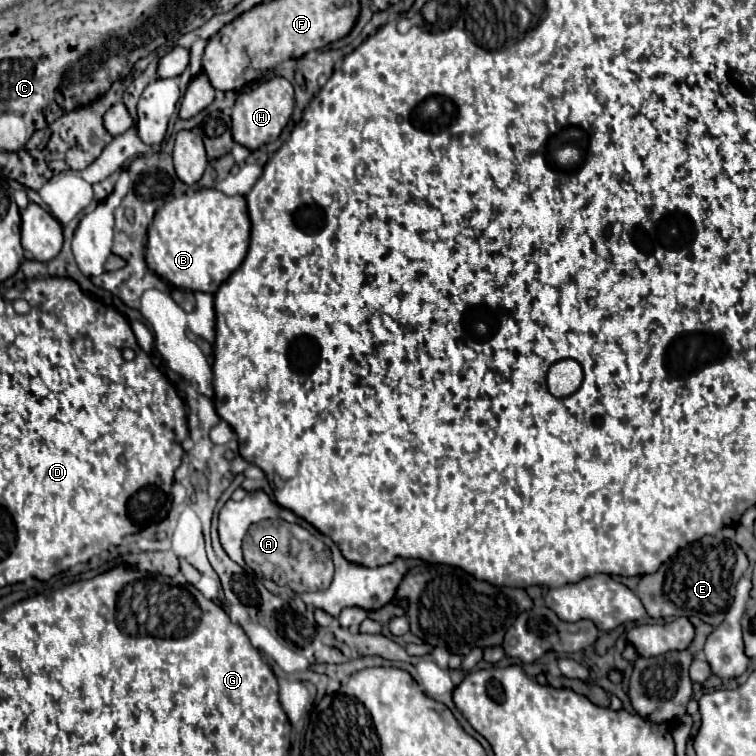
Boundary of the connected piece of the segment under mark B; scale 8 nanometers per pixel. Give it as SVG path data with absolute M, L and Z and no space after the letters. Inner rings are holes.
M215 188L183 194L163 204L149 226L147 266L177 288L215 294L243 262L249 248L251 220L245 196L227 196Z

